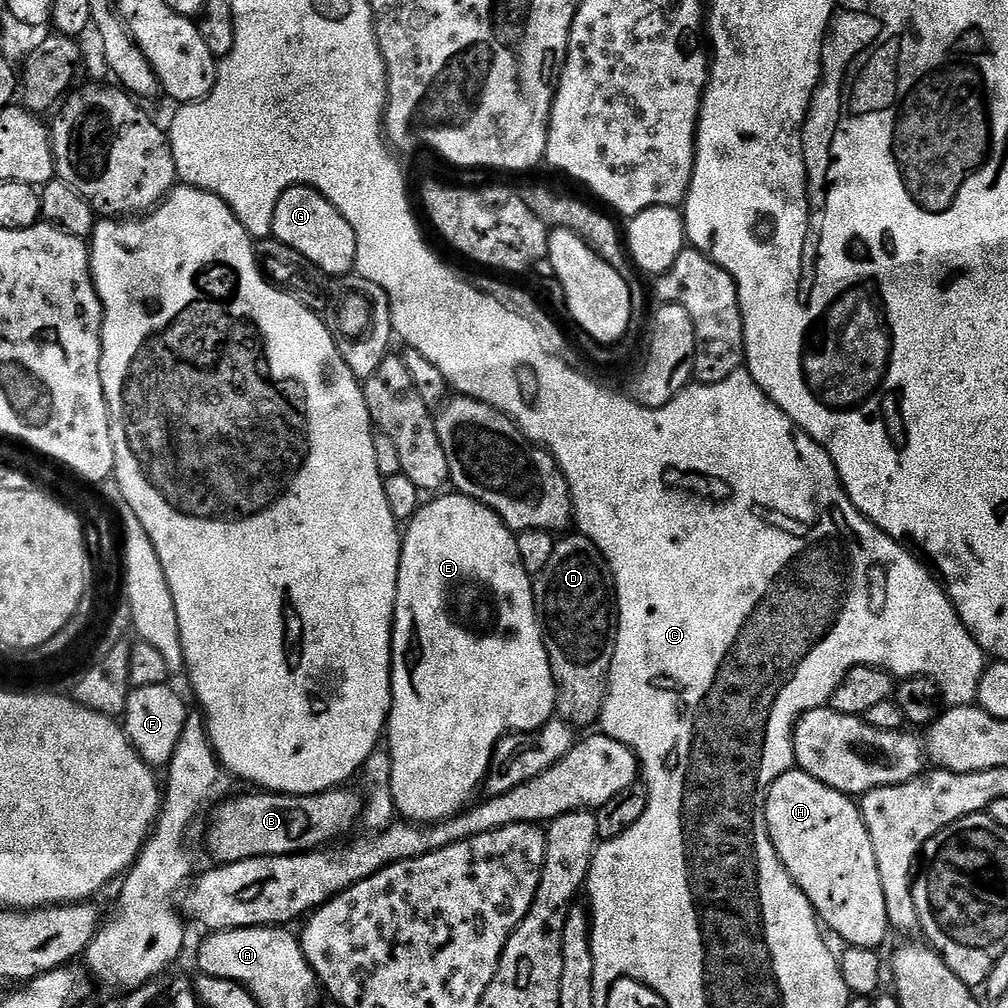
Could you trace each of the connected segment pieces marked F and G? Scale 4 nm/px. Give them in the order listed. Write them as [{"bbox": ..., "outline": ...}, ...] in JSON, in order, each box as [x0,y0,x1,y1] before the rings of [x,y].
[{"bbox":[122,686,190,770],"outline":[[[142,686],[133,688],[128,693],[122,727],[139,756],[152,765],[153,769],[160,770],[167,766],[170,758],[174,758],[174,746],[178,746],[178,738],[182,738],[182,726],[186,726],[186,718],[189,715],[190,708],[184,705],[183,698],[172,686]]]},{"bbox":[272,184,358,277],"outline":[[[299,184],[286,189],[282,198],[278,198],[278,206],[274,206],[272,236],[298,250],[298,254],[319,268],[325,277],[346,276],[355,269],[358,242],[354,238],[354,229],[316,188]]]}]

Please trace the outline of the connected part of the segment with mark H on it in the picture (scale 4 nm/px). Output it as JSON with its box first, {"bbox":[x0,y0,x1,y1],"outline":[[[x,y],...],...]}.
{"bbox":[764,770,890,949],"outline":[[[793,770],[782,774],[769,786],[768,796],[764,800],[764,821],[778,858],[786,866],[790,878],[799,886],[802,894],[806,894],[817,917],[827,927],[829,924],[845,940],[845,945],[879,949],[880,943],[890,936],[886,894],[882,894],[882,878],[878,878],[878,858],[874,858],[874,842],[870,842],[870,834],[866,830],[866,822],[857,801],[818,782],[818,778],[810,774]]]}

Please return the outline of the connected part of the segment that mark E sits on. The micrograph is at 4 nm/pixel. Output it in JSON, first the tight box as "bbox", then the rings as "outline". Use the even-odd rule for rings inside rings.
{"bbox":[386,494,556,824],"outline":[[[459,494],[444,495],[429,499],[432,500],[429,504],[428,501],[421,503],[414,518],[407,521],[403,529],[396,583],[396,615],[392,617],[392,709],[386,729],[386,756],[390,761],[386,768],[386,787],[392,793],[392,807],[399,819],[414,824],[436,824],[464,811],[473,799],[471,796],[481,791],[496,743],[513,732],[533,732],[553,719],[556,712],[556,683],[546,654],[542,621],[536,614],[533,577],[522,566],[522,558],[518,558],[517,533],[506,527],[504,519],[482,502]]]}

